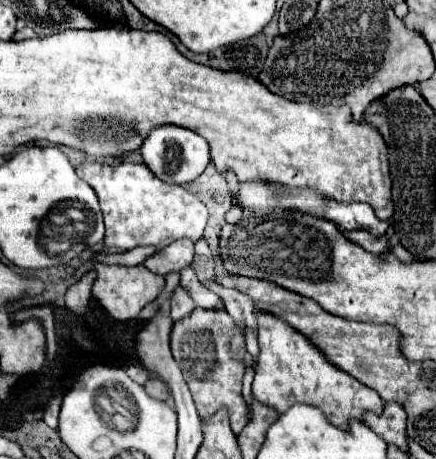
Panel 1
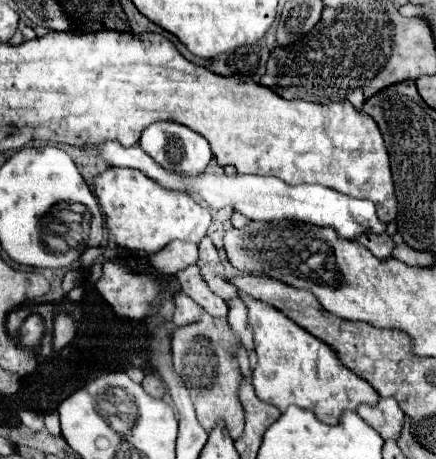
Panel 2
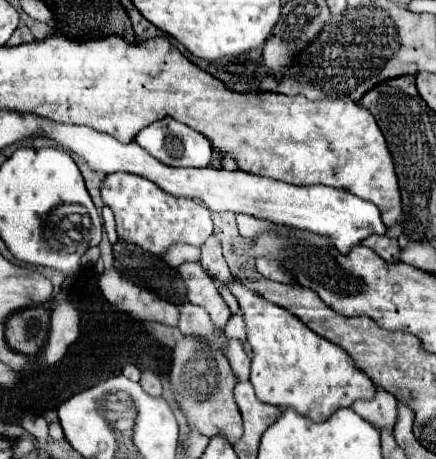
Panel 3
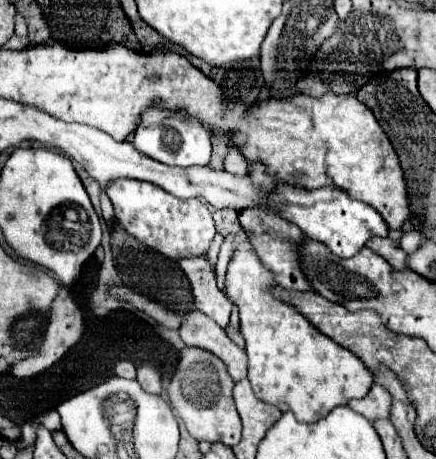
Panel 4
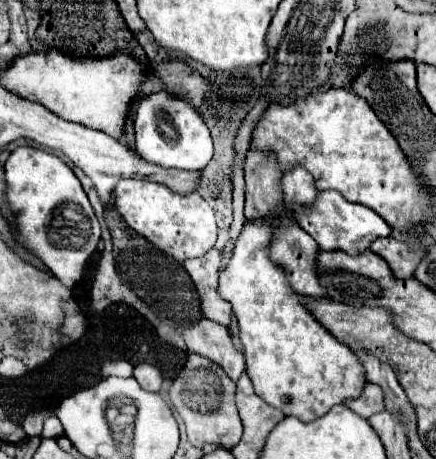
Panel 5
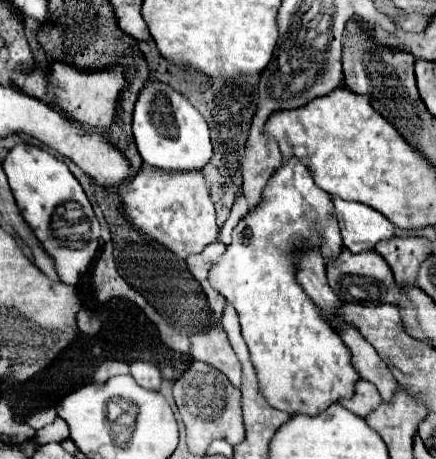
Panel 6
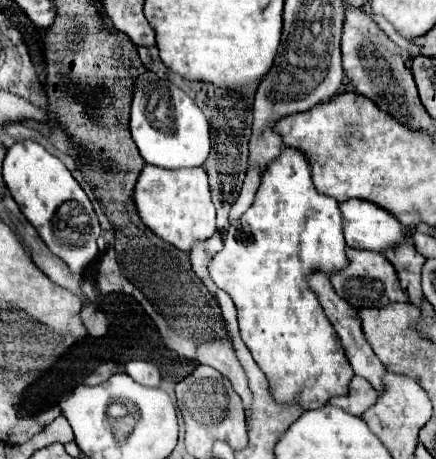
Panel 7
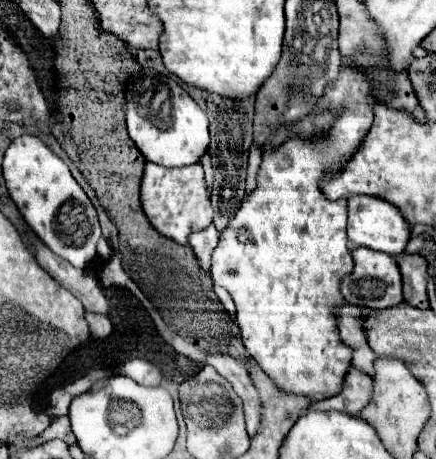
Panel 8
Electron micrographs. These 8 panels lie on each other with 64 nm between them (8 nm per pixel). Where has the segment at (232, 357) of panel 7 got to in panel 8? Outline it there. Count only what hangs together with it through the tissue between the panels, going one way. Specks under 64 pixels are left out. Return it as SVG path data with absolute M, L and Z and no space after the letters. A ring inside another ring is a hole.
M206 350L206 364L210 364L220 376L224 376L232 384L234 392L242 398L246 428L248 434L254 436L260 424L260 398L256 396L256 388L252 388L252 380L246 368L236 358L222 350Z

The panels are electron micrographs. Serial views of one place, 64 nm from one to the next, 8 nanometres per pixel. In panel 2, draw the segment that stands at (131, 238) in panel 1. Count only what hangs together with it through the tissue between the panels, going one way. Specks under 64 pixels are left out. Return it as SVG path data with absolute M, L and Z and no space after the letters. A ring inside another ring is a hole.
M106 168L104 172L92 174L92 184L96 190L96 196L100 200L100 208L106 216L106 230L108 238L112 238L118 246L128 250L146 250L148 254L162 250L172 240L188 240L198 244L210 226L210 212L198 204L190 194L186 192L172 192L168 188L162 188L158 182L154 182L150 176L146 176L140 170L132 168Z

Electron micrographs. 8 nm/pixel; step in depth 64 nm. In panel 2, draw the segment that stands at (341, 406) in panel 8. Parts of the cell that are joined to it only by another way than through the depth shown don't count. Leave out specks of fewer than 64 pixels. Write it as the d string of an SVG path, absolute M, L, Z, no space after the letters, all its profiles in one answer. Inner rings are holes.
M382 398L376 406L360 406L358 416L370 424L384 440L398 440L404 424L404 412L394 398Z

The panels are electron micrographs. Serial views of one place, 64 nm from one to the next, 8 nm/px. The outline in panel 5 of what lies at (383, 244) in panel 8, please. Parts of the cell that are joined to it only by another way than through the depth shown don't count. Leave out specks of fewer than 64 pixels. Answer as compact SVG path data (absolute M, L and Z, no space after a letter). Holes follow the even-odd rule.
M336 190L318 192L314 204L294 206L294 212L296 212L296 220L298 220L300 228L304 228L318 242L318 246L322 250L342 250L350 256L358 256L360 252L364 252L370 246L370 242L374 238L390 236L390 226L372 208L368 208L364 204L348 202Z

